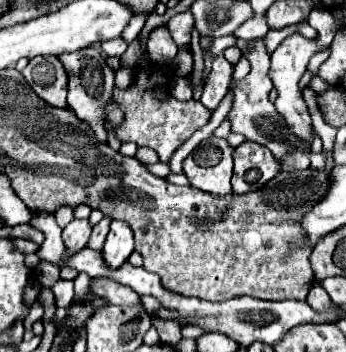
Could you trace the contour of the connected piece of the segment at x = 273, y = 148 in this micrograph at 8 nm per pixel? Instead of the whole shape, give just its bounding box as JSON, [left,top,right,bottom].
[227,39,299,159]

